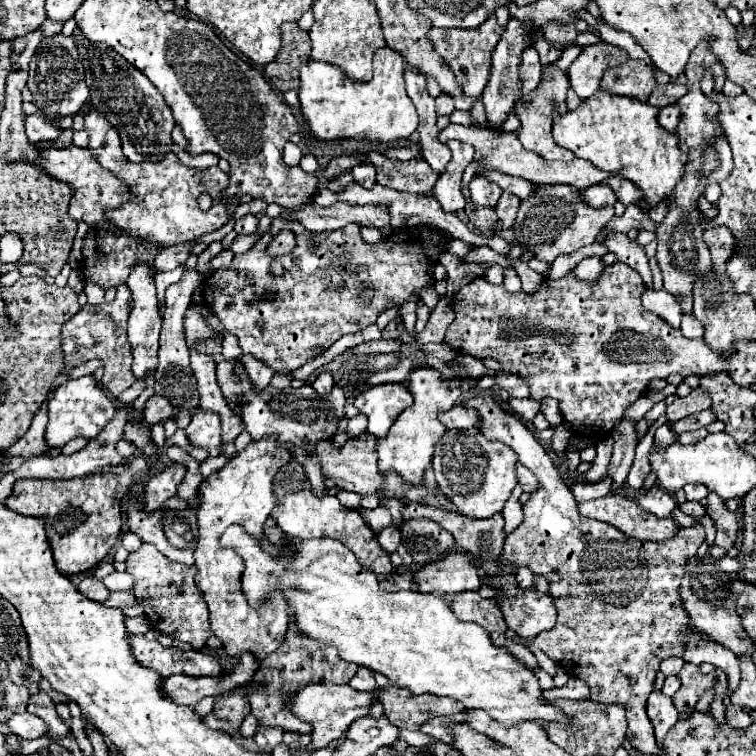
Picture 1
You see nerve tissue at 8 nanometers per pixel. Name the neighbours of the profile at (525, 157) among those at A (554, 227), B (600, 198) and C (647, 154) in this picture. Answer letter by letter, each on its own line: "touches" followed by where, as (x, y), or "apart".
A: touches (556, 183)
B: touches (589, 186)
C: touches (594, 165)

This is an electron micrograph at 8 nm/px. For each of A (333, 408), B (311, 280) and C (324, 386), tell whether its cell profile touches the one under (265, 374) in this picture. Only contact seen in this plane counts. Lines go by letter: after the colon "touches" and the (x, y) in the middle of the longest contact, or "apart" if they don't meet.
A: touches (254, 382)
B: touches (260, 361)
C: apart

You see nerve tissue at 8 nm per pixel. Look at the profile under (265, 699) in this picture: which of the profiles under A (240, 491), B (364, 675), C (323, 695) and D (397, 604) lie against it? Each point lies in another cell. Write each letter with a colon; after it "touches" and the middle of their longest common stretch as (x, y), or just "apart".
A: touches (280, 645)
B: touches (353, 676)
C: touches (298, 692)
D: touches (323, 643)

